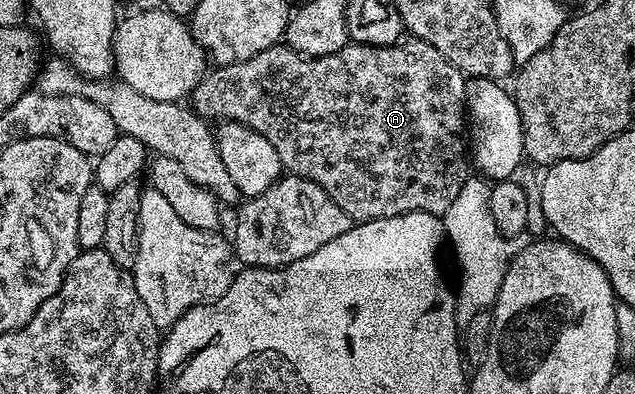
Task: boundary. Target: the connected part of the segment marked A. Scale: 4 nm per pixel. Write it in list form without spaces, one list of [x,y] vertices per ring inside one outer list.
[[[414,37],[408,41],[394,43],[391,47],[372,47],[366,43],[350,41],[346,47],[339,49],[339,53],[331,53],[327,57],[318,59],[310,59],[299,54],[298,51],[292,51],[288,45],[263,49],[263,53],[247,61],[239,61],[235,65],[226,67],[214,66],[194,89],[191,107],[206,121],[217,119],[216,121],[242,123],[255,129],[255,133],[267,137],[267,141],[275,145],[275,153],[279,153],[282,168],[288,174],[298,175],[300,179],[315,181],[315,185],[322,187],[327,197],[331,197],[331,201],[335,201],[335,205],[343,209],[343,213],[353,218],[354,224],[406,215],[416,211],[441,217],[447,209],[451,209],[451,201],[455,201],[459,189],[463,189],[466,179],[471,175],[471,159],[467,154],[467,104],[465,101],[467,79],[451,61],[447,61],[447,58],[435,49],[434,45],[429,45]]]

